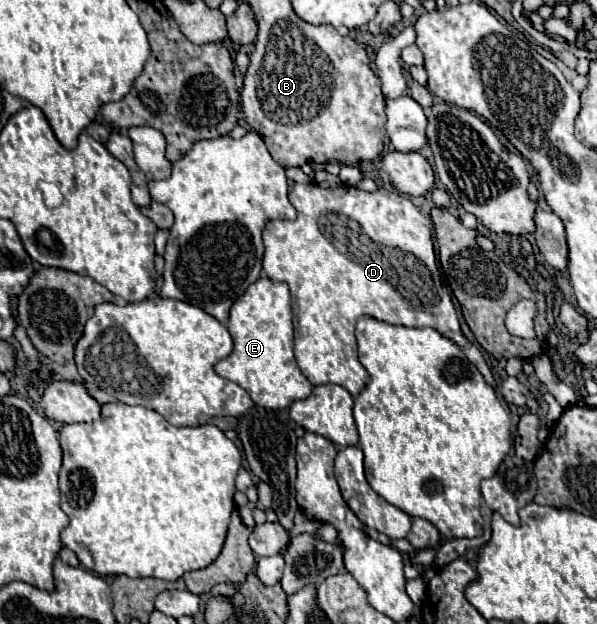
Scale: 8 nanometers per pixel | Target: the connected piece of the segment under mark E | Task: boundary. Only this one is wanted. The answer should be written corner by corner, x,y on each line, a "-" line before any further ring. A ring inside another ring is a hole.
260,276
250,284
244,296
230,308
228,332
234,338
234,350
216,364
216,374
242,386
258,406
280,410
312,394
314,386
300,372
294,358
294,324
286,282
274,282
268,276

